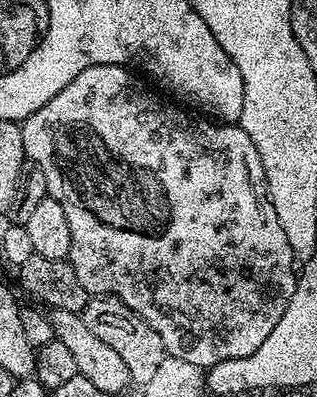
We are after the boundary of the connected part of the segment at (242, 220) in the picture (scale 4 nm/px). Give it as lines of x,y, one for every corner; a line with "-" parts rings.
119,63
91,65
87,69
83,69
83,73
79,73
75,77
75,81
71,81
71,85
59,89
59,93
55,93
55,97
51,97
51,101
47,101
47,105
43,105
38,111
27,116
20,124
25,158
28,162
39,165
39,169
43,169
43,177
47,177
48,198
59,201
59,205
63,205
63,213
67,213
67,221
71,225
71,249
69,250
68,260
75,269
75,277
79,277
79,285
83,285
83,289
89,292
90,296
114,295
115,297
119,297
119,301
123,301
123,305
127,305
127,309
139,313
139,317
143,321
147,321
147,325
151,325
151,329
155,329
155,333
159,333
159,337
165,346
165,354
170,359
191,361
191,365
208,369
214,367
216,363
224,359
247,357
251,353
255,353
255,349
259,349
259,345
263,345
263,341
267,341
271,329
275,329
275,325
279,325
279,317
283,317
283,309
287,309
287,301
291,297
291,293
295,293
295,289
297,288
295,267
293,271
293,266
295,266
293,250
291,249
291,245
287,245
287,233
283,233
283,225
279,225
279,217
275,217
275,205
271,205
271,197
267,189
263,161
259,157
259,153
255,149
251,137
247,137
247,133
241,126
234,125
229,121
216,121
217,123
212,123
209,119
200,119
197,115
188,115
188,113
184,111
184,109
186,110
184,106
178,105
168,98
165,98
166,100
160,99
160,97
156,95
158,92
154,90
144,78
141,78
141,80
136,79
133,75
129,75
129,69
128,66

